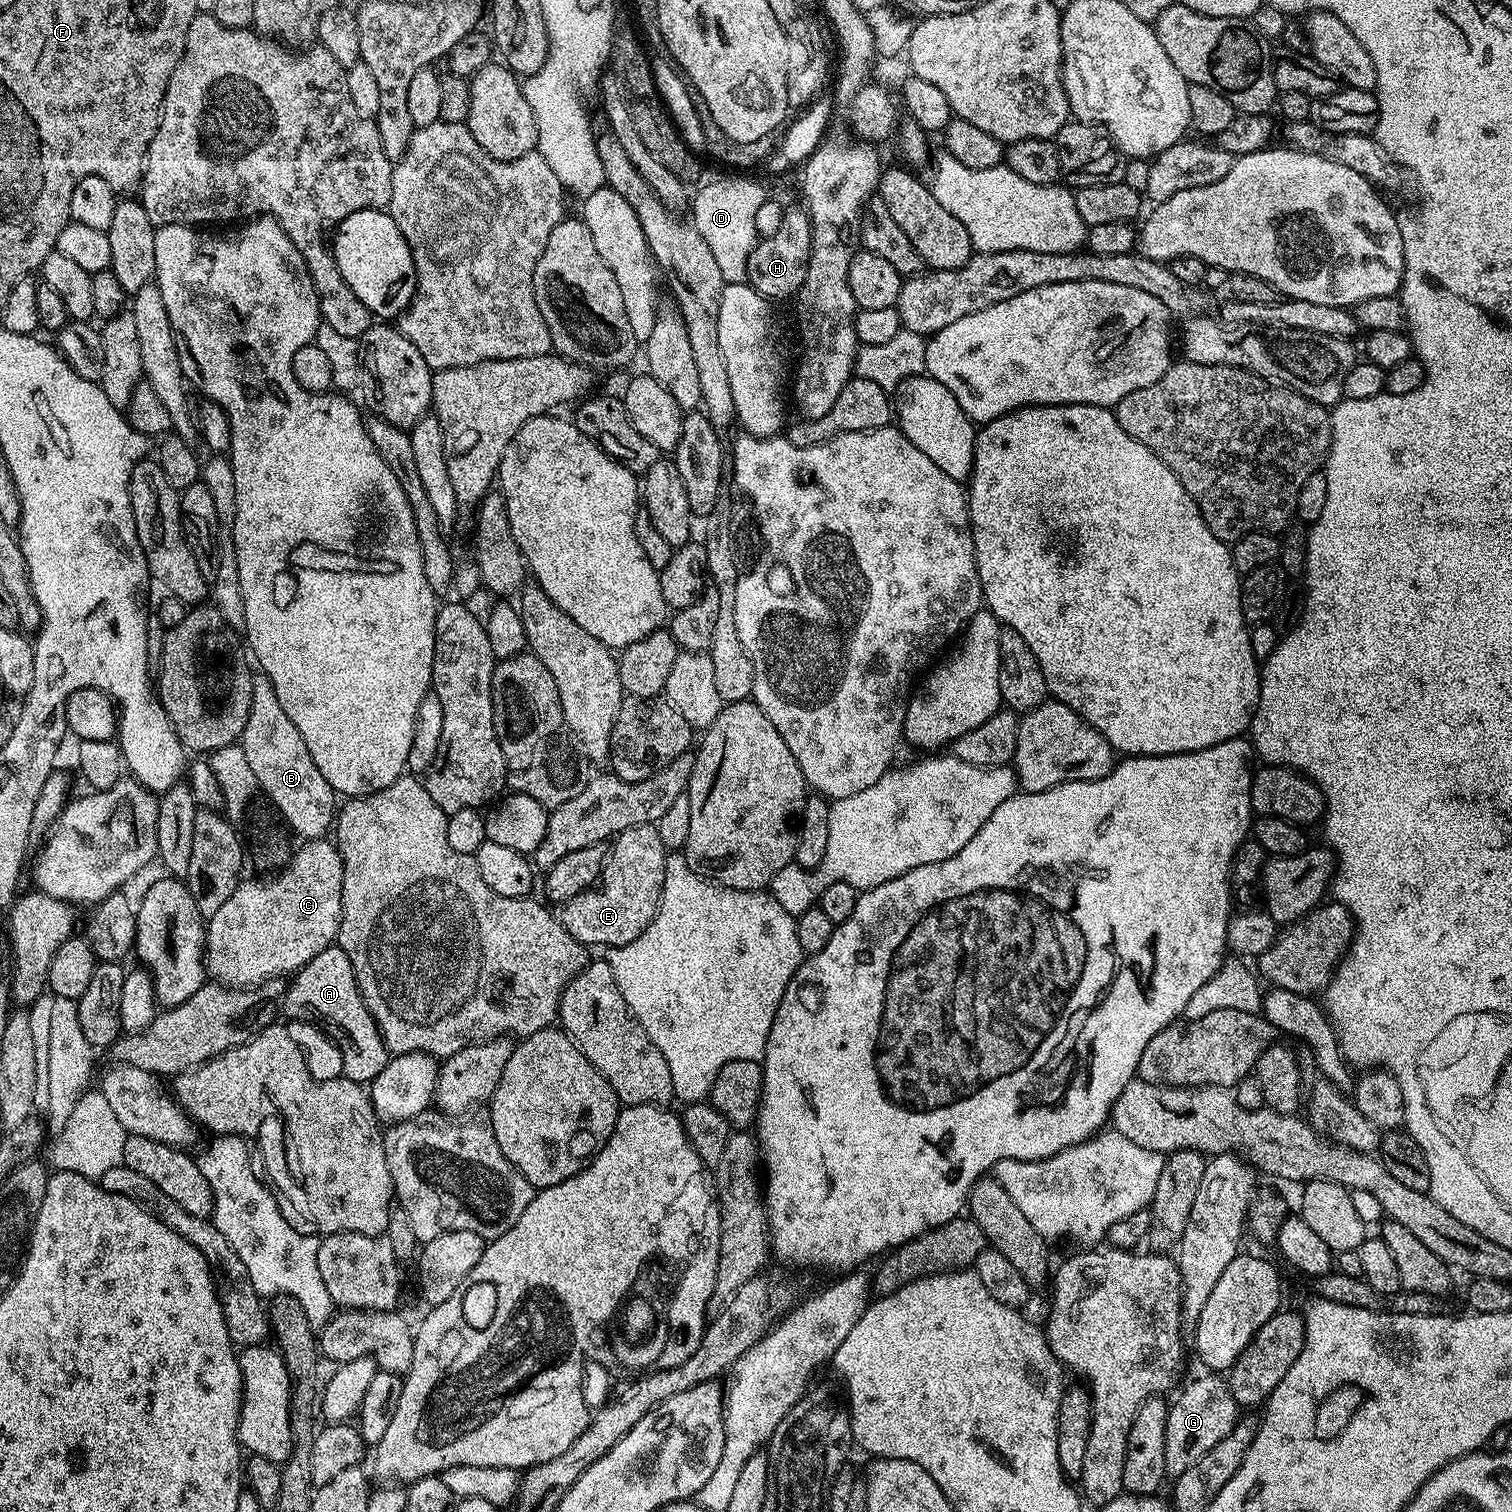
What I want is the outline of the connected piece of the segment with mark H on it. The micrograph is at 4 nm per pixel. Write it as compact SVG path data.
M785 207L784 217L778 231L770 238L760 240L749 256L747 283L758 294L780 300L783 296L795 297L806 278L806 270L812 253L812 223L803 207Z

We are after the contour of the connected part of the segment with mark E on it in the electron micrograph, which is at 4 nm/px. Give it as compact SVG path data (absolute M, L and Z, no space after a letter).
M643 824L637 828L627 828L625 832L615 837L604 861L604 871L598 881L598 886L593 886L588 891L578 894L575 898L563 905L558 919L564 929L580 944L593 946L592 944L604 944L608 948L626 946L626 942L634 942L646 926L654 918L654 914L660 905L660 895L664 889L664 857L666 849L662 838L658 838L658 830L650 824Z

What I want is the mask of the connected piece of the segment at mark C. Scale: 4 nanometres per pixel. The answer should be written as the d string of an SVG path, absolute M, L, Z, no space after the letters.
M321 838L310 840L299 845L301 848L291 853L290 859L283 868L275 873L273 880L268 880L263 884L260 880L241 879L240 885L226 898L219 910L214 910L214 914L206 920L206 972L217 984L223 984L233 990L248 990L253 986L268 983L269 980L287 977L295 974L300 968L314 958L314 954L322 954L322 950L333 947L336 944L336 935L340 925L340 915L342 914L342 858L340 851L336 849L335 843L331 839Z

